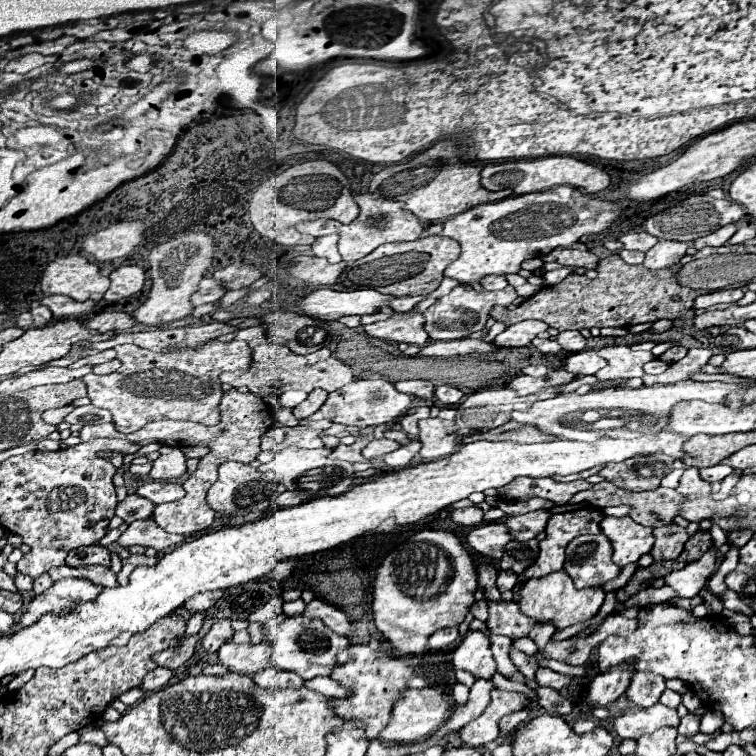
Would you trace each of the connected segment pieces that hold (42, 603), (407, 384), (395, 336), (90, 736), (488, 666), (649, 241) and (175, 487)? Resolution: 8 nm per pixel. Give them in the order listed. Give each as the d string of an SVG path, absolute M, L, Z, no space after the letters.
M60 579L54 581L50 589L46 589L40 595L34 595L28 605L26 611L20 613L20 627L26 627L30 623L34 623L40 615L44 613L62 613L64 607L70 607L70 601L90 601L94 599L94 595L98 595L100 587L94 587L90 583L86 583L86 579Z
M396 381L394 387L400 393L408 393L420 399L432 399L434 397L434 383L430 381Z
M412 315L406 319L390 317L386 321L366 325L364 331L370 337L394 341L394 343L408 343L408 345L420 345L422 347L428 341L426 331L422 331L422 315Z
M94 727L94 729L88 729L80 735L80 741L82 743L90 743L90 745L96 745L96 747L104 747L106 745L106 739L102 735L102 729Z
M470 631L462 639L458 649L454 651L452 663L456 669L470 671L476 679L492 679L492 675L496 673L496 661L492 657L488 637L480 631Z
M646 231L626 233L626 235L622 235L618 241L622 241L624 249L634 249L634 251L648 251L650 247L654 247L654 245L658 243L658 239L652 237L652 235L646 233Z
M146 481L138 487L136 495L150 499L154 505L160 503L168 503L168 501L178 501L184 495L184 487L176 483L154 483L154 481Z

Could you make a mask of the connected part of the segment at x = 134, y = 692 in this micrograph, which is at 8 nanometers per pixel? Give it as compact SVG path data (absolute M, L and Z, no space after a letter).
M130 689L130 691L124 691L118 699L120 699L126 707L132 707L132 705L136 705L142 697L144 697L144 691L140 691L140 689Z

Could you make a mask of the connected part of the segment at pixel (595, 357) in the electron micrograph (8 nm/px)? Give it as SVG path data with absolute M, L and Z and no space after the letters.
M582 349L578 353L572 353L566 361L566 369L570 369L576 375L594 375L604 365L606 361L598 355L596 349Z

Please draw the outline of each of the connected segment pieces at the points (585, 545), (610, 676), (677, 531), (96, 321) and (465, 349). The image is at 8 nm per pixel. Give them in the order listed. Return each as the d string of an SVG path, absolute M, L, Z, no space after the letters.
M604 533L598 535L580 535L572 539L566 547L566 563L564 571L574 579L574 585L578 589L584 587L600 587L620 575L620 567L612 561L612 543L606 539Z
M620 663L606 673L598 673L588 687L588 695L586 695L588 705L606 707L612 701L616 701L628 689L632 675L634 675L634 667L630 663Z
M676 525L676 527L658 527L654 529L654 547L652 547L652 557L654 561L664 561L664 559L676 559L676 555L682 553L684 549L684 539L688 539L686 529Z
M102 311L102 313L92 315L86 321L86 327L96 329L98 333L106 333L106 331L122 333L122 331L128 331L132 325L134 325L134 321L124 311Z
M458 339L458 341L430 341L418 355L422 357L460 357L474 353L488 353L496 349L492 343L482 339Z

